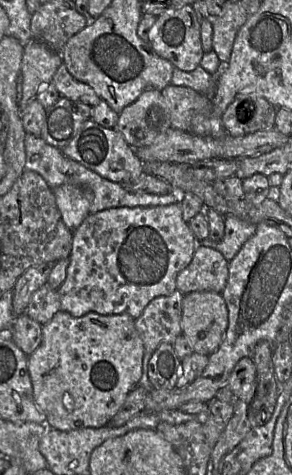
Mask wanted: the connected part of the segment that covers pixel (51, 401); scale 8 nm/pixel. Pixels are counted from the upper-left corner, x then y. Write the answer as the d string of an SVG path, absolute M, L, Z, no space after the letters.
M59 310L48 323L42 325L41 342L27 357L34 401L46 415L45 425L59 431L107 425L124 404L128 393L139 385L144 352L135 319L129 314L101 315L89 312L74 317Z

